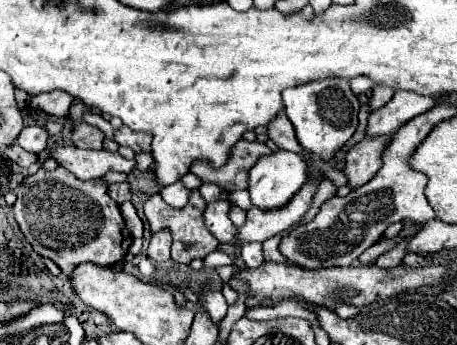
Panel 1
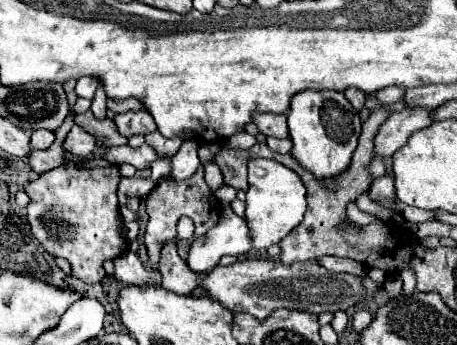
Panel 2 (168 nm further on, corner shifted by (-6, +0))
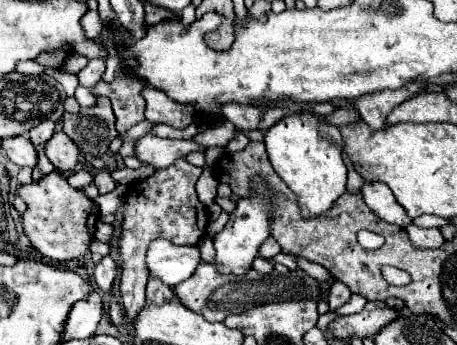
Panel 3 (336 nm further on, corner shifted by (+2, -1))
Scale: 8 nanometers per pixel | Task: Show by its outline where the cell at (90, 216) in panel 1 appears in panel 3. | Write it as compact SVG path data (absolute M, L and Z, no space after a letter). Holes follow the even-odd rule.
M52 171L40 181L20 185L18 195L28 205L28 209L22 215L24 233L42 257L50 261L70 261L90 253L90 243L94 241L96 231L94 201L82 189L70 187L64 173Z

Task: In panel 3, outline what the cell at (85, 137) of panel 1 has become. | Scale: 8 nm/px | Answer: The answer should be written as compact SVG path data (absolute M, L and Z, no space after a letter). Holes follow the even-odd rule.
M64 131L54 133L52 139L46 143L46 155L48 155L48 159L62 173L74 169L74 165L78 163L78 153L80 153L78 145Z

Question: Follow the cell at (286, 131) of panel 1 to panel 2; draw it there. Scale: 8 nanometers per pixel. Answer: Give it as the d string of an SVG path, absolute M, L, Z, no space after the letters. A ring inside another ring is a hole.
M256 114L256 118L252 118L252 122L258 126L258 130L264 136L288 138L288 126L286 126L284 114Z

